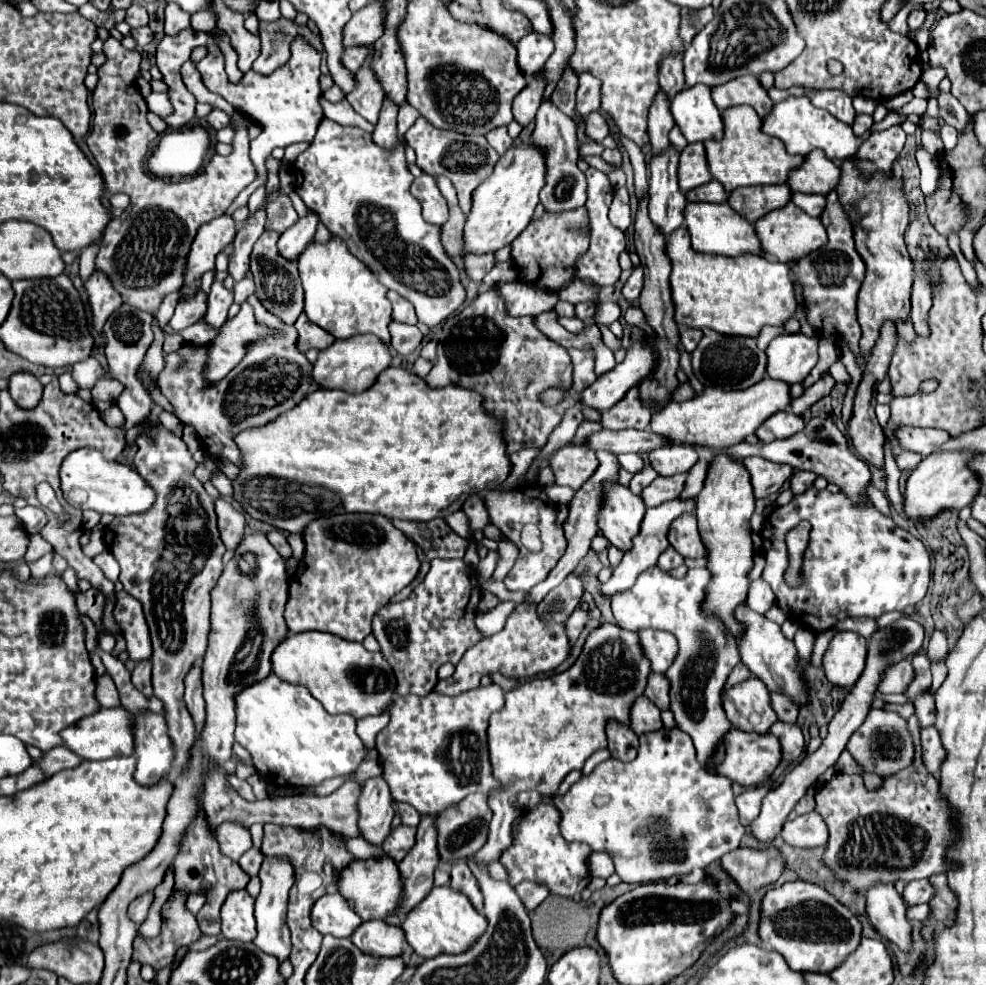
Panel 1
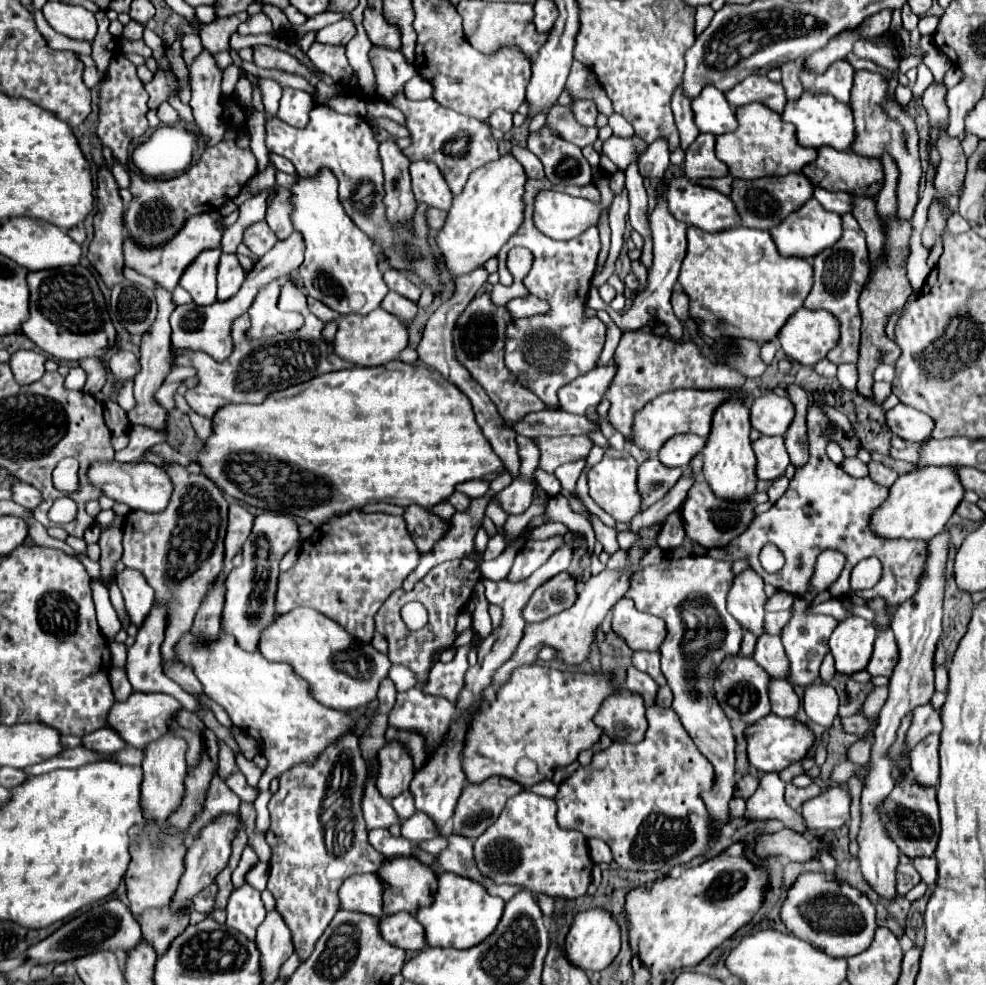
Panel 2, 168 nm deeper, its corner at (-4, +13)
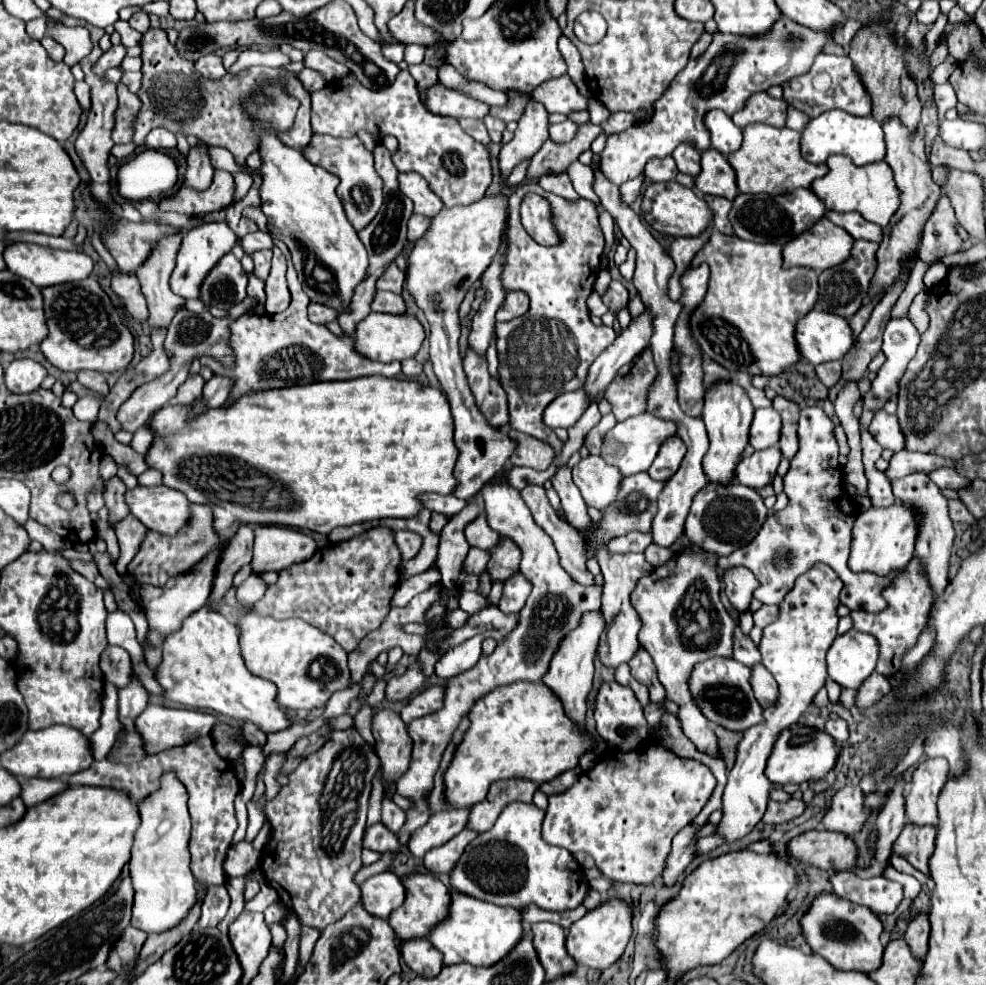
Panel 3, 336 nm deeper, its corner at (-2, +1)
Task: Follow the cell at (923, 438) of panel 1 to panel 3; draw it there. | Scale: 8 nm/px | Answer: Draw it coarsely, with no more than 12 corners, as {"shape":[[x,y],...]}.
{"shape":[[880,410],[870,432],[884,448],[904,450],[904,434],[896,416]]}

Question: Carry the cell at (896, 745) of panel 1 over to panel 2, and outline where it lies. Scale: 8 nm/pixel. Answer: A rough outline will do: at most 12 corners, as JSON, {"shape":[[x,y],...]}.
{"shape":[[862,712],[844,718],[840,716],[846,732],[860,738],[870,728],[870,722]]}

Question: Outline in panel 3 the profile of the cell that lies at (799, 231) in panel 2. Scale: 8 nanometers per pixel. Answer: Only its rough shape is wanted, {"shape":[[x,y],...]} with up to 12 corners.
{"shape":[[820,218],[790,240],[784,268],[816,272],[850,256],[852,236]]}

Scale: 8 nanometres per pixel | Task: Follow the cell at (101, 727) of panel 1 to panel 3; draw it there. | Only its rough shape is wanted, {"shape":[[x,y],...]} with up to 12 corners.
{"shape":[[150,704],[136,718],[144,752],[210,734],[216,718]]}

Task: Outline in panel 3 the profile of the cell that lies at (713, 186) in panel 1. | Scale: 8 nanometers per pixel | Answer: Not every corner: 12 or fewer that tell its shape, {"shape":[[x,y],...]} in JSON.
{"shape":[[704,196],[714,212],[714,226],[732,234],[728,222],[732,202],[720,196]]}

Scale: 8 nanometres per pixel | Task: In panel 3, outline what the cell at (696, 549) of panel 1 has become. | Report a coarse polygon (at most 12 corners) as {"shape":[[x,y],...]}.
{"shape":[[706,484],[686,538],[728,556],[766,520],[756,490]]}

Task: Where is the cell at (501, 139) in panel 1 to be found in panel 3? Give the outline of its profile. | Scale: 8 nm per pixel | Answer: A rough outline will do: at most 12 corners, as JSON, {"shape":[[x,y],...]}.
{"shape":[[492,116],[484,118],[492,142],[502,142],[506,124]]}

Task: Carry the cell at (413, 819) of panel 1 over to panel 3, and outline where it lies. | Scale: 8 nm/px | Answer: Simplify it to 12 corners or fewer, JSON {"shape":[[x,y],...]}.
{"shape":[[382,800],[382,822],[392,832],[406,824],[406,812]]}

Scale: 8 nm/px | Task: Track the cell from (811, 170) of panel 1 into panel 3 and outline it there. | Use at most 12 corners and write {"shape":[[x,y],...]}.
{"shape":[[830,156],[812,190],[884,228],[900,204],[888,164]]}

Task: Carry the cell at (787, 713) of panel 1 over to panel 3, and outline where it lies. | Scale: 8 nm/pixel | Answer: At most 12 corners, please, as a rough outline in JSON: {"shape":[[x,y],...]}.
{"shape":[[736,628],[734,658],[746,666],[760,664],[756,644]]}

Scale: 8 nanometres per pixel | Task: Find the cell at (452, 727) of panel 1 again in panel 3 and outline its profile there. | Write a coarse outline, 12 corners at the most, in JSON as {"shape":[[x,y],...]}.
{"shape":[[584,612],[542,679],[584,726],[602,612]]}

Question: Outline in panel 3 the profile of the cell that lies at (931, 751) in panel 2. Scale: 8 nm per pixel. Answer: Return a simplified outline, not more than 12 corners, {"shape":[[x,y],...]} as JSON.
{"shape":[[928,758],[912,774],[908,820],[938,824],[936,800],[948,760]]}

